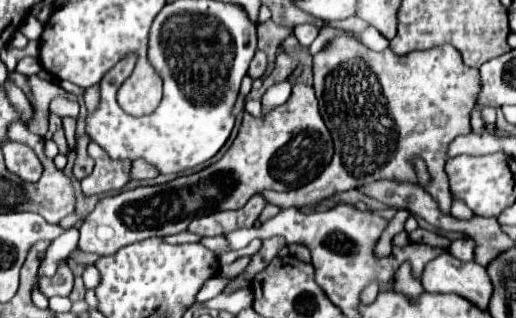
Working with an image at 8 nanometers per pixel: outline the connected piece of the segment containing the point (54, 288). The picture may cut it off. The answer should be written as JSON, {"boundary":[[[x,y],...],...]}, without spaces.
{"boundary":[[[67,259],[59,261],[57,273],[53,277],[41,277],[39,279],[39,289],[45,297],[69,297],[71,289],[73,289],[73,273],[67,265]]]}

